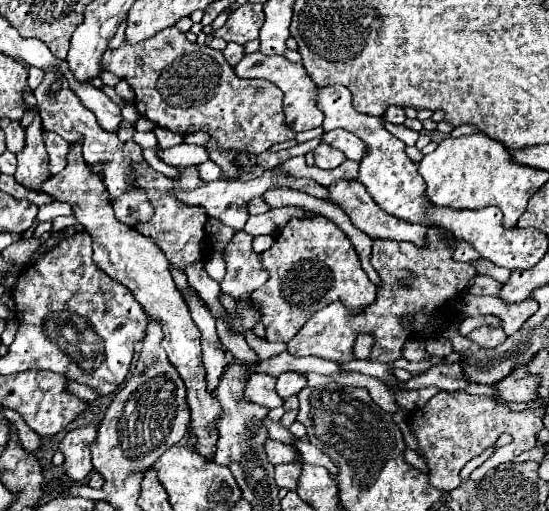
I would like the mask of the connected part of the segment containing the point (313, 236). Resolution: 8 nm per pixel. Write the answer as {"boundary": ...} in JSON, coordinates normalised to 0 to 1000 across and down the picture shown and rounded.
{"boundary":[[[596,425],[530,429],[508,452],[501,479],[475,495],[475,515],[490,526],[494,546],[461,569],[457,585],[475,601],[486,667],[530,667],[566,613],[607,589],[621,589],[643,616],[683,589],[687,566],[658,526],[650,491],[632,460]]]}

